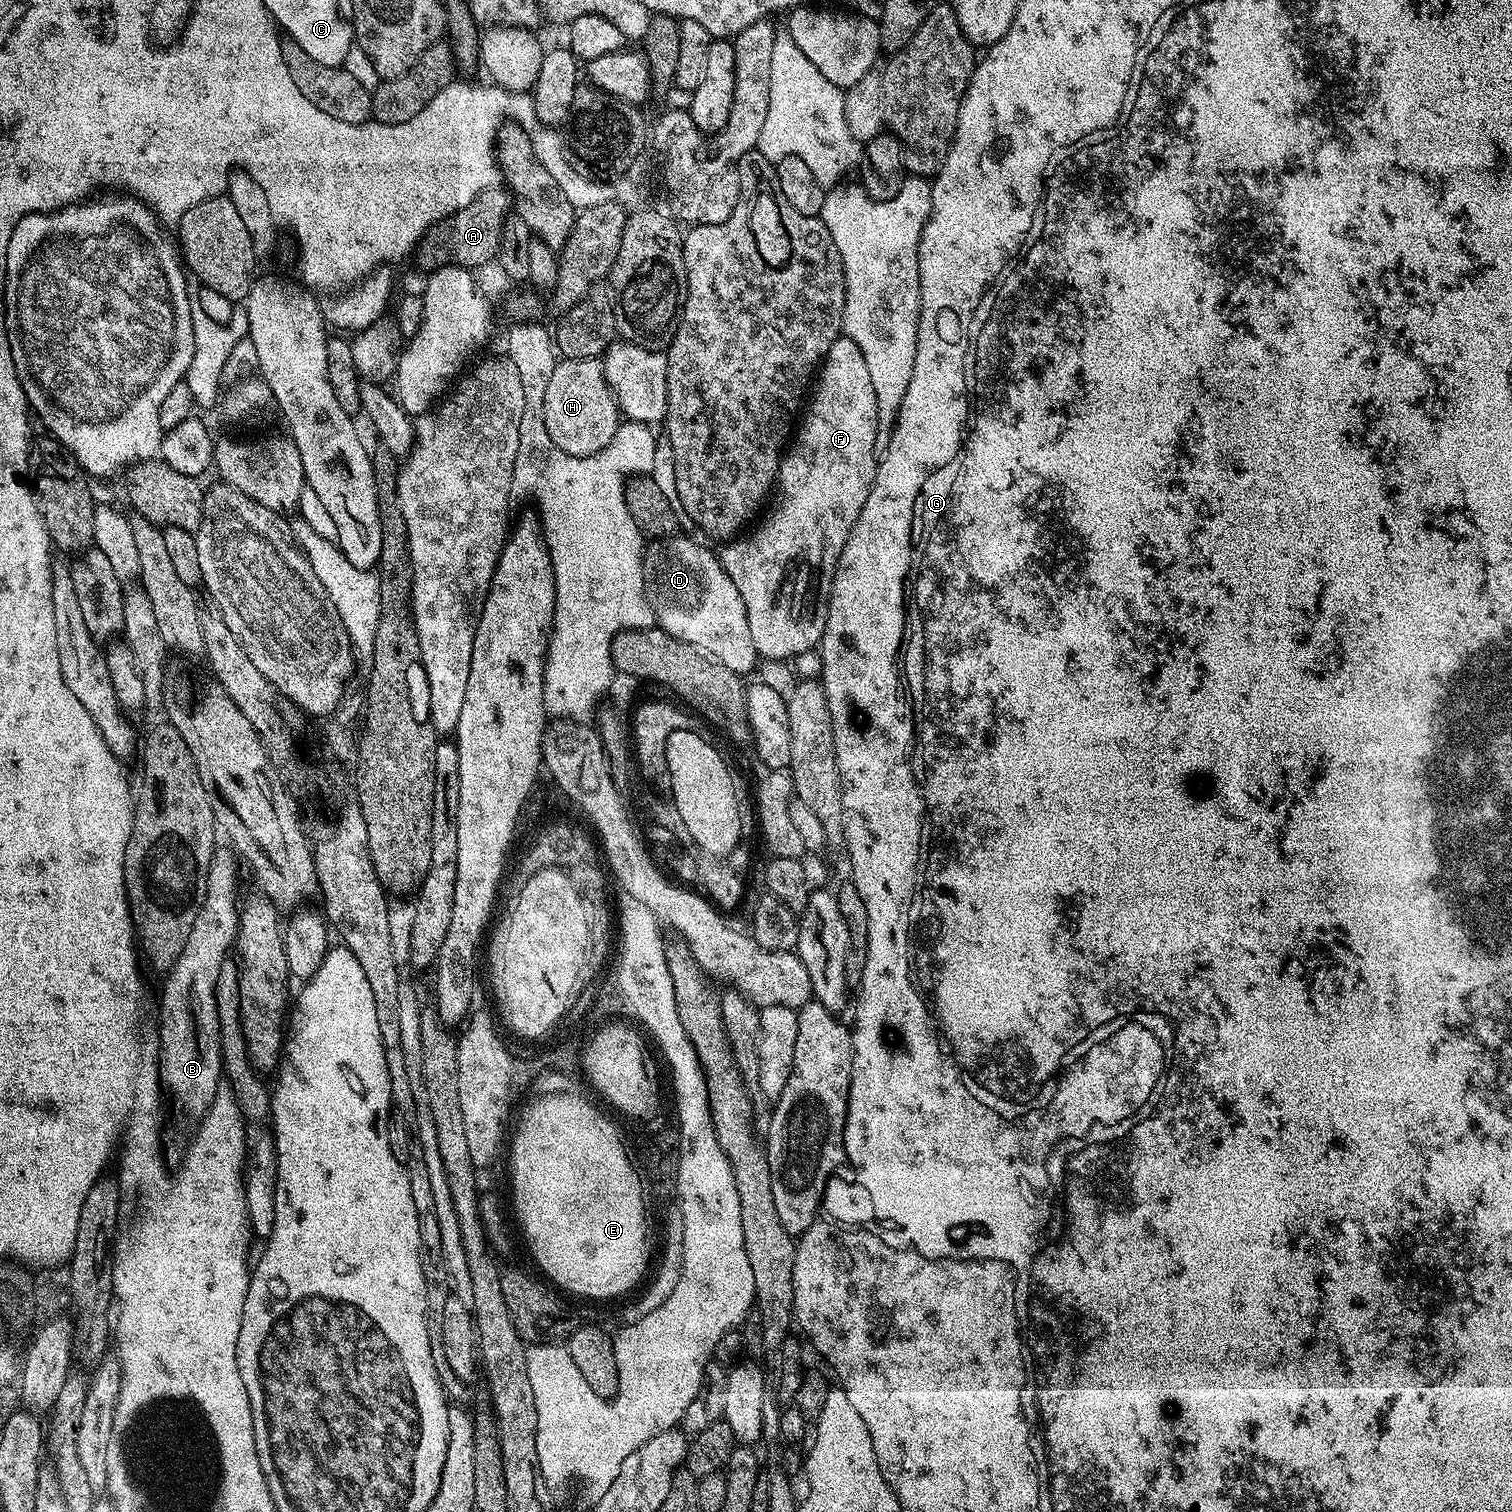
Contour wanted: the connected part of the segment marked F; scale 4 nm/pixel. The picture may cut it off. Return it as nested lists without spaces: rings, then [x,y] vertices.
[[[842,334],[830,346],[827,356],[822,361],[822,367],[815,377],[814,387],[811,389],[810,399],[807,401],[803,416],[804,421],[801,424],[799,421],[798,431],[795,433],[795,436],[797,435],[796,449],[793,452],[788,450],[783,453],[780,470],[776,473],[778,487],[774,492],[776,505],[773,506],[772,513],[761,522],[760,528],[754,529],[749,536],[737,535],[732,541],[725,543],[728,545],[718,554],[720,564],[723,565],[724,570],[742,596],[742,606],[746,608],[746,622],[750,622],[750,638],[754,638],[757,653],[761,657],[769,656],[772,660],[791,661],[798,654],[811,652],[819,645],[828,617],[828,595],[832,589],[832,575],[836,572],[836,563],[846,546],[846,538],[850,534],[854,522],[858,522],[858,514],[862,514],[862,506],[866,506],[866,498],[870,494],[872,483],[876,477],[878,454],[874,450],[874,434],[878,434],[878,402],[874,399],[874,385],[870,383],[870,369],[866,366],[866,358],[862,358],[862,350],[858,350],[858,346],[849,336]]]

